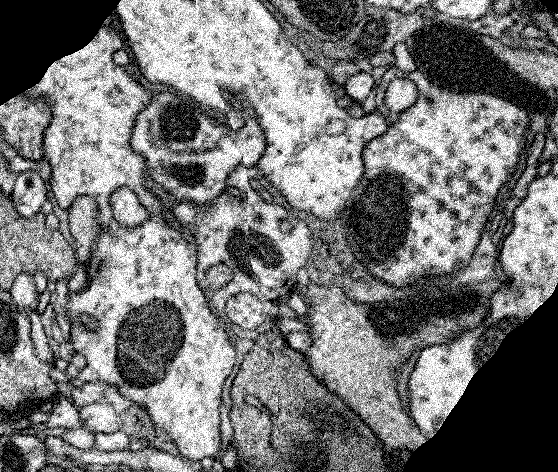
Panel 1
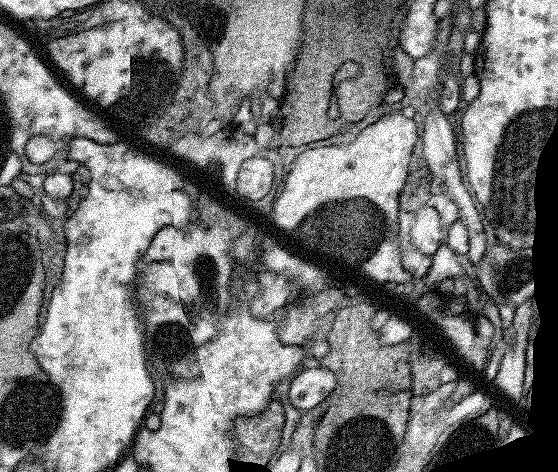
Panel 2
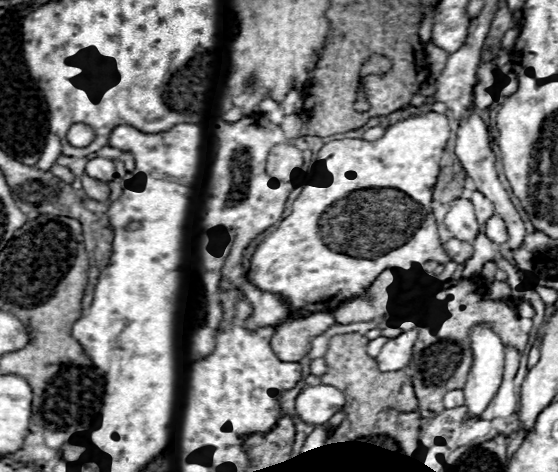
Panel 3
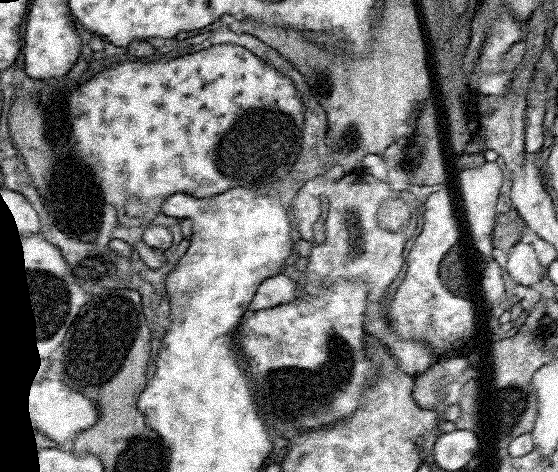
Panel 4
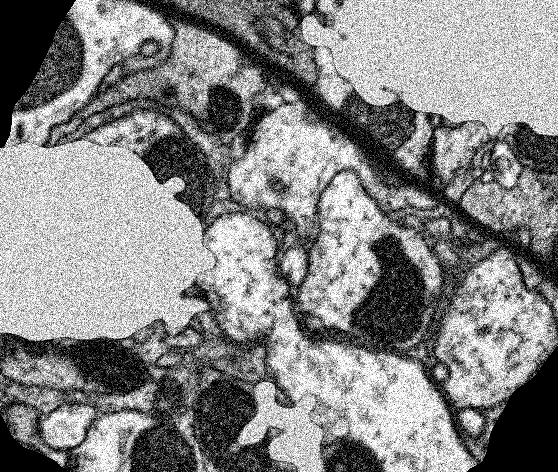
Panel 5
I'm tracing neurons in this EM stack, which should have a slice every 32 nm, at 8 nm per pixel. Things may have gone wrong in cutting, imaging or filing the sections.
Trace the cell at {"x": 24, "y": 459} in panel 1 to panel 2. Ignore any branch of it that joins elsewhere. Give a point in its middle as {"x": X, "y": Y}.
{"x": 517, "y": 276}

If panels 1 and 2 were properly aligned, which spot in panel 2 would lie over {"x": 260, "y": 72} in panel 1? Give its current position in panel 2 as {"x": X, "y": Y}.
{"x": 103, "y": 280}

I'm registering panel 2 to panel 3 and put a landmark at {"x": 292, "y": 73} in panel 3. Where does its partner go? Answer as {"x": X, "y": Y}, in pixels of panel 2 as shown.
{"x": 271, "y": 80}

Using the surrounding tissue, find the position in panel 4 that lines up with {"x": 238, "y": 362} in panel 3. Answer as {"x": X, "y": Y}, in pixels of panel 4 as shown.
{"x": 381, "y": 415}

